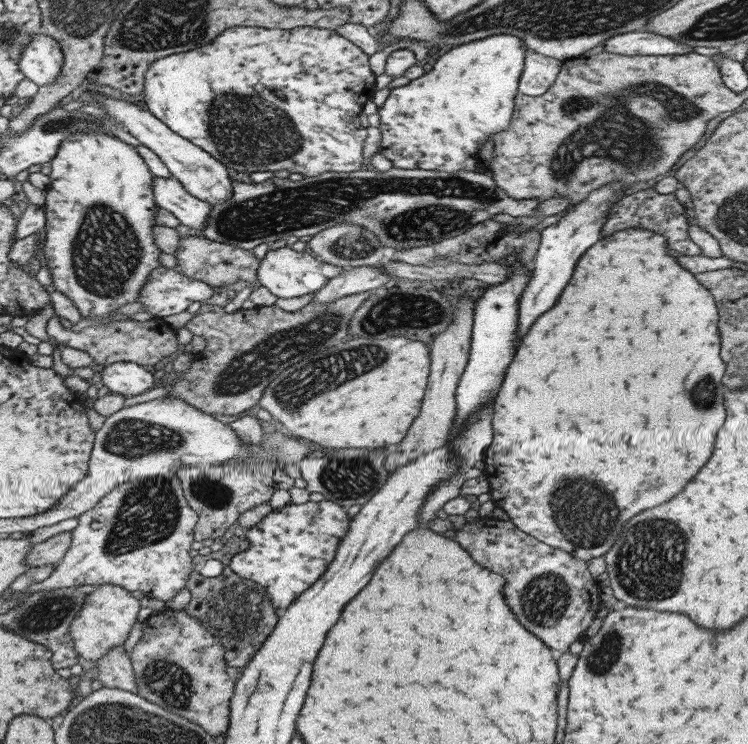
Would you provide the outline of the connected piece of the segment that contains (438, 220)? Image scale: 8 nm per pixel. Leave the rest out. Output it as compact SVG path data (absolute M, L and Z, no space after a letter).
M364 166L351 173L327 172L315 177L303 177L299 181L287 178L271 177L261 183L243 183L231 181L231 198L221 204L211 204L209 218L203 228L203 238L220 244L251 250L259 244L271 244L277 240L286 240L289 236L311 237L325 228L347 222L367 228L381 246L393 250L409 250L417 246L435 245L437 242L459 237L468 232L471 226L491 219L493 214L509 216L531 216L541 200L509 198L503 190L495 186L489 174L461 172L437 173L421 170L400 170L391 168L387 172L378 172Z

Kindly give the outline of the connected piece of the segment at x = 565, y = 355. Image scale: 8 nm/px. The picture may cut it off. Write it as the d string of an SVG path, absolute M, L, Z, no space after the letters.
M640 227L625 229L615 232L611 237L599 238L595 245L591 245L583 252L579 262L575 264L571 282L567 282L567 286L563 288L563 294L559 296L559 302L555 302L555 308L539 316L535 326L531 326L529 334L525 334L523 342L519 342L519 348L515 350L511 362L507 365L494 398L493 416L491 416L493 436L483 456L483 463L485 463L483 475L487 479L488 494L494 506L506 512L511 522L525 534L582 561L603 556L614 545L623 524L631 516L639 514L641 510L659 506L669 498L673 498L677 492L681 492L683 486L709 460L713 452L715 434L725 420L725 408L723 408L725 388L721 386L725 364L719 358L719 336L717 336L719 315L714 298L701 284L697 284L696 278L679 266L676 258L667 254L669 248L660 235L642 230L643 228Z

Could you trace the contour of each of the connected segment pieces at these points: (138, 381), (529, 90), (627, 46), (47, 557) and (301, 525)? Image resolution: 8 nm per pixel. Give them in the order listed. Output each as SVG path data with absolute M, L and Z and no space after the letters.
M110 362L105 367L98 367L98 371L101 375L101 383L108 388L112 393L121 395L122 397L141 396L148 390L155 387L156 381L153 380L153 376L145 368L135 364L134 362Z
M525 50L523 70L518 80L517 92L524 97L539 97L556 79L562 61Z
M645 30L611 36L599 45L603 46L603 51L631 56L693 53L692 46Z
M71 531L55 534L41 543L31 545L25 553L25 566L27 569L37 566L53 565L67 552L71 542Z
M325 498L303 504L289 502L273 509L249 530L245 529L247 550L233 555L229 567L233 573L251 580L276 608L275 614L280 615L327 569L339 540L347 533L349 521L346 508Z

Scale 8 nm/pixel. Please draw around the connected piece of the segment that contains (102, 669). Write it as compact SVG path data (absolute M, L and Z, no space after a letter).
M122 646L112 649L99 660L95 660L95 667L98 669L95 679L101 681L101 686L137 692L130 658L125 654Z

